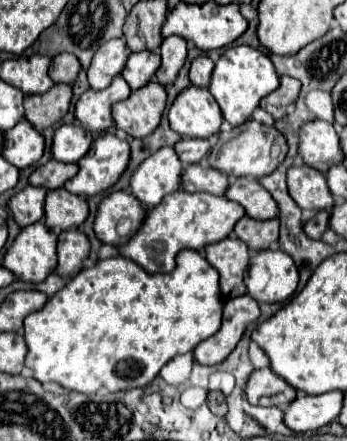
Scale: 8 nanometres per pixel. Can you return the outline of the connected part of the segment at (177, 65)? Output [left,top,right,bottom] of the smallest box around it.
[156,35,186,85]

